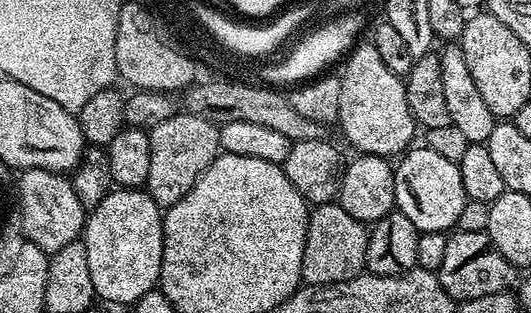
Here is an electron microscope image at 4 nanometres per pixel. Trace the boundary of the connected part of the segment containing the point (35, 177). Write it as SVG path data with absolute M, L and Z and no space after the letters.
M27 168L20 176L17 192L21 195L19 209L22 214L22 234L31 243L41 247L45 253L52 254L63 250L63 246L67 246L84 233L87 210L79 202L72 179L68 175L51 170Z

